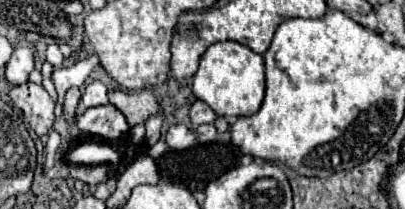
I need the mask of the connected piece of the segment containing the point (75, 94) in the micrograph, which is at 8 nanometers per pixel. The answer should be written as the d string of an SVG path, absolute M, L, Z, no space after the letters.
M72 87L66 91L66 101L64 101L64 119L70 121L76 115L76 109L80 105L80 89Z

